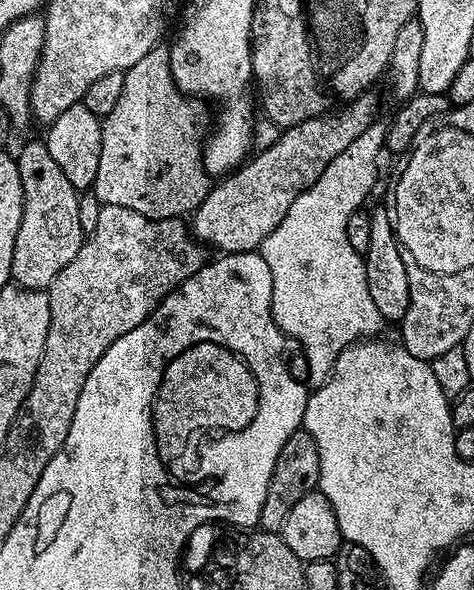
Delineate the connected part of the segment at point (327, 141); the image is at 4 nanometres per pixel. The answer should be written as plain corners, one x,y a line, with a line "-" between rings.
372,92
359,94
335,112
320,114
296,126
279,131
280,134
261,154
253,153
239,168
221,177
209,189
206,197
199,199
200,206
190,218
190,230
197,242
213,246
220,254
247,254
259,251
261,244
282,224
290,204
322,172
326,164
343,152
353,140
358,140
370,123
377,121
376,98

